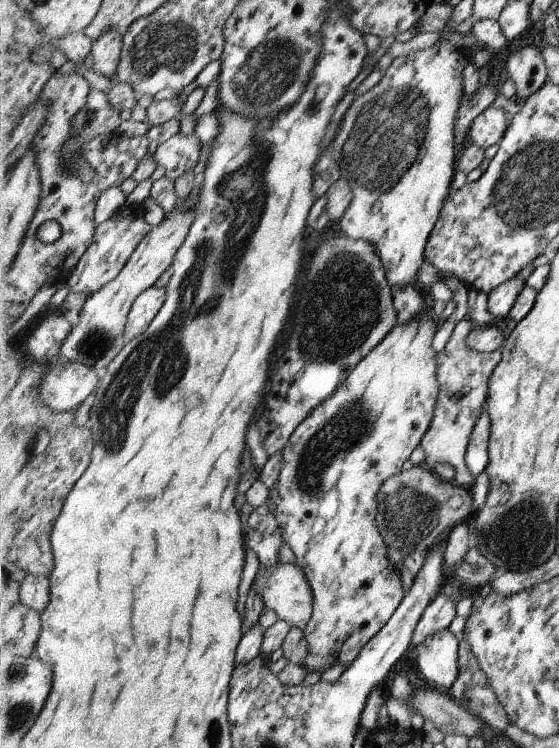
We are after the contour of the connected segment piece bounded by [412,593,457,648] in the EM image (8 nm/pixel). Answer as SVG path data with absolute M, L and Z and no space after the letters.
M444 593L438 594L427 606L419 624L416 625L412 646L416 648L417 644L424 642L424 639L430 637L432 633L448 629L450 623L456 618L456 605L454 599Z

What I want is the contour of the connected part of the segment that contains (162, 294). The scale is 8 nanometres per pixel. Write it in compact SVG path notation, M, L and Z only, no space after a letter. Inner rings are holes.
M169 284L163 287L154 285L135 302L127 324L128 343L142 336L152 326L165 305L168 291Z

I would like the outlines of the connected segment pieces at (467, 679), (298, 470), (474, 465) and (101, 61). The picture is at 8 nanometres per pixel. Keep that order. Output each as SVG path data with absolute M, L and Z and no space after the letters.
M463 639L459 641L457 663L458 676L454 684L446 690L447 694L490 729L503 732L510 725L506 711L497 699L470 645Z
M424 307L423 312L412 317L407 323L397 324L390 333L384 337L375 349L372 349L362 361L356 365L354 372L350 374L346 381L336 389L336 392L328 397L322 405L318 405L312 413L296 428L291 434L290 440L284 445L282 451L283 465L274 488L274 514L282 531L282 538L285 544L288 544L294 552L295 565L304 570L308 584L314 594L314 612L312 619L307 622L303 628L303 635L307 642L307 649L314 656L328 656L328 654L337 656L343 650L361 649L372 637L378 636L383 630L383 626L394 616L394 598L404 596L404 588L400 582L400 576L397 566L392 566L386 558L386 544L382 540L379 527L375 521L378 516L378 492L383 488L383 484L390 477L396 476L404 466L404 462L410 459L410 454L422 437L426 434L430 426L437 396L439 393L439 384L437 381L437 352L434 347L434 338L436 334L436 324L428 316L429 308Z
M486 407L479 414L478 420L471 432L465 461L470 472L478 476L485 471L488 464L488 441L491 427L491 418L486 411Z
M114 29L104 33L98 41L94 43L92 61L90 67L99 71L111 80L116 79L117 68L119 67L123 48L125 45L125 36Z

